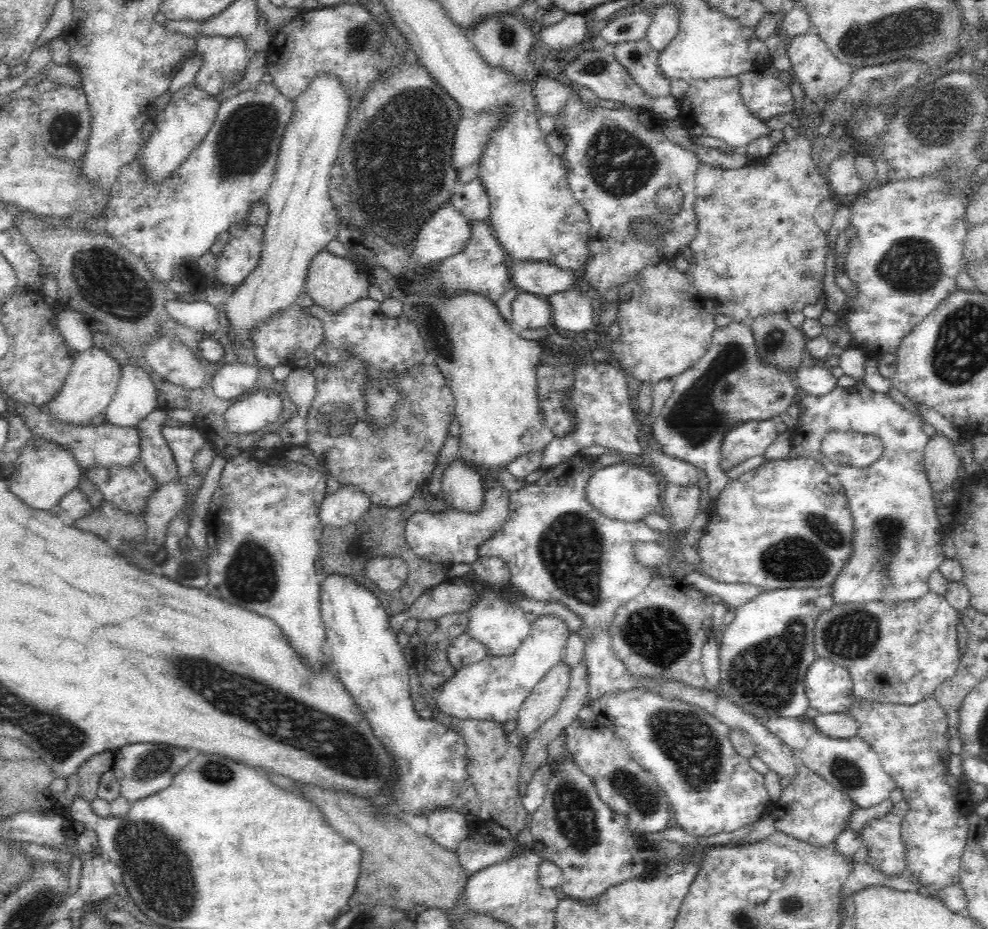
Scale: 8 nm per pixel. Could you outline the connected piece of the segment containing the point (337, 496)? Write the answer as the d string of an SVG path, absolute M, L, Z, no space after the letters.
M342 483L334 492L328 492L323 498L318 515L324 526L341 527L355 521L371 506L370 496L362 487L354 483Z

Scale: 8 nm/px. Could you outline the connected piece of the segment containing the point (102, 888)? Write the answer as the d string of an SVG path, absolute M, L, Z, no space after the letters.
M82 853L78 856L82 861L82 872L79 880L78 894L86 904L100 904L116 894L112 881L102 867L100 855Z

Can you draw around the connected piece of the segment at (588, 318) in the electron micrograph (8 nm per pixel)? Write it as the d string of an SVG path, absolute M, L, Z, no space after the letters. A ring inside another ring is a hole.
M581 291L558 292L546 298L553 310L554 326L562 332L596 332L596 324L592 316L594 310L588 298Z

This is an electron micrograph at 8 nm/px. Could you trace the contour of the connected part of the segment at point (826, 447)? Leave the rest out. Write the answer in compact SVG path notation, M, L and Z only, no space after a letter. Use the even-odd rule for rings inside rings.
M834 429L824 434L821 451L838 466L866 468L882 456L883 442L874 433Z

